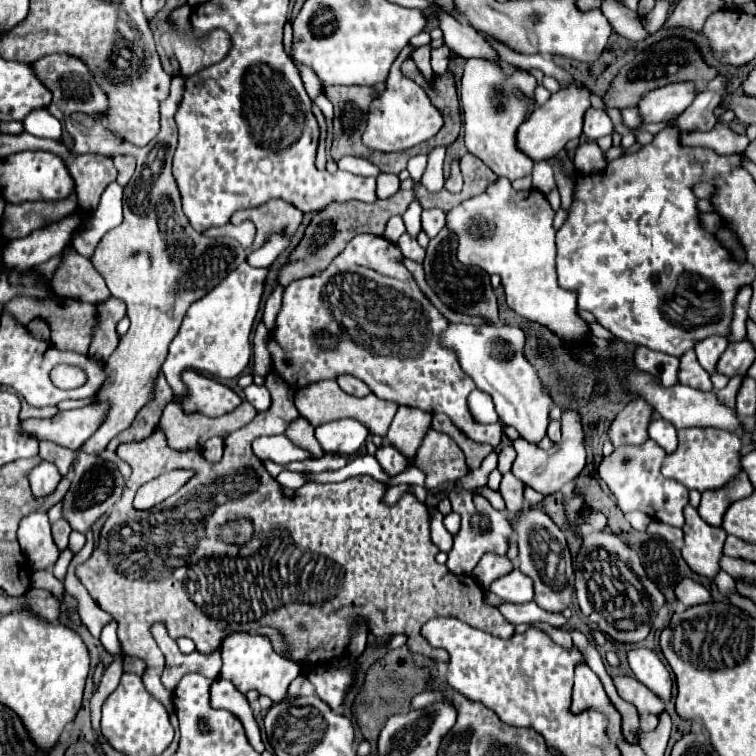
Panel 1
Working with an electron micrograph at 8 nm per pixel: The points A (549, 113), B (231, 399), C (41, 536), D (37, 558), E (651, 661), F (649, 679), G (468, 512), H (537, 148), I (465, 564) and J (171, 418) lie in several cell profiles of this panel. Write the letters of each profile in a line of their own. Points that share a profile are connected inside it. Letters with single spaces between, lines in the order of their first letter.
A H
B
C D
E F
G I
J

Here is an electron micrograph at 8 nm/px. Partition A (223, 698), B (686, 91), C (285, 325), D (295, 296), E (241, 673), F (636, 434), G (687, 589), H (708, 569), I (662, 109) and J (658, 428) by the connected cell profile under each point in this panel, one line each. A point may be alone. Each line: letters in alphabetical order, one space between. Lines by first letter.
A
B I
C D
E
F
G
H
J

